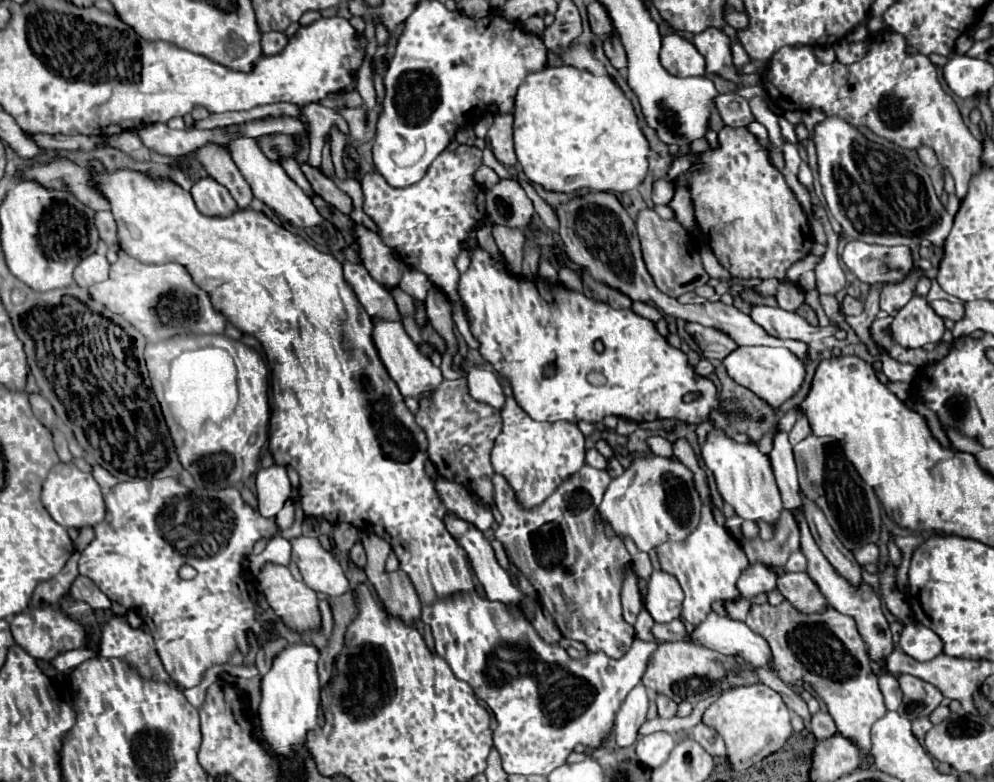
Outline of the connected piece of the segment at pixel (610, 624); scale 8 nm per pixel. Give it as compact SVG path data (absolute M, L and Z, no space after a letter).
M584 464L580 472L564 480L558 486L558 490L550 498L546 498L542 506L534 510L524 510L522 506L518 506L514 490L510 490L508 482L500 474L494 474L492 482L494 482L494 502L502 514L502 522L498 524L494 536L504 544L510 562L534 586L540 604L552 614L562 636L582 642L588 648L588 652L602 650L610 658L620 658L634 640L634 626L626 626L626 622L622 622L622 604L620 604L620 590L626 578L626 568L630 564L630 554L626 552L622 540L596 538L596 518L594 518L602 502L602 496L608 484L612 482L612 476L606 470L598 470Z

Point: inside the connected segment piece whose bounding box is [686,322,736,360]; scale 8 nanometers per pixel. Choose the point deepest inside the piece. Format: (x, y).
(714, 345)

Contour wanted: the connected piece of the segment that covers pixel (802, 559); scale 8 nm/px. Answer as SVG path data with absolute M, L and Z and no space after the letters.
M796 550L790 554L790 558L786 562L786 570L788 572L806 572L806 556L802 554L802 550Z

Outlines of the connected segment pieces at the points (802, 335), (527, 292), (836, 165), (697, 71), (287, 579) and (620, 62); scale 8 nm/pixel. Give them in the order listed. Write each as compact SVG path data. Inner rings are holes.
M752 306L750 308L750 318L762 326L770 336L774 338L790 338L790 340L802 340L806 344L814 340L822 340L826 336L836 336L838 340L846 338L846 331L838 326L810 326L802 316L796 312L788 312L782 308L770 308L770 306Z
M476 248L474 250L474 256L472 256L472 262L470 262L470 268L462 274L460 278L460 296L468 308L468 314L470 314L470 330L472 334L478 338L478 342L482 344L480 352L482 356L496 368L496 372L504 374L510 384L512 384L512 390L514 390L514 398L516 402L534 418L534 420L568 420L568 422L574 422L578 424L580 420L586 420L586 422L602 422L604 416L608 414L614 414L614 416L620 416L620 418L628 418L628 420L634 420L638 424L642 422L654 422L654 420L684 420L688 424L700 424L704 420L708 420L710 416L710 410L718 406L718 398L716 398L716 388L714 384L708 380L708 378L694 378L694 368L688 366L688 358L682 350L678 348L672 348L666 338L662 338L654 326L654 322L638 316L636 312L632 310L614 310L610 306L606 306L604 302L594 302L590 298L586 298L582 292L574 292L574 290L568 290L564 288L562 284L548 284L544 280L540 280L536 276L536 286L534 286L534 280L528 280L528 278L512 278L508 272L506 272L506 266L502 264L502 268L496 268L492 258L488 256L486 250L482 248ZM594 340L600 340L604 344L604 350L602 352L596 352L594 350ZM590 372L600 372L604 378L606 378L606 384L602 386L594 386L588 382L588 374ZM690 392L696 392L698 398L694 402L684 402L684 394L690 394Z
M826 116L824 122L816 124L812 130L812 138L818 156L822 192L824 198L828 196L828 210L840 222L846 238L884 244L884 246L904 244L910 248L916 248L922 240L928 240L932 244L944 244L952 228L952 216L940 204L932 188L930 176L926 174L924 168L918 168L906 156L894 150L886 150L884 146L870 142L858 128L850 126L838 116Z
M680 34L662 38L660 62L674 76L704 76L704 56Z
M266 562L260 570L260 574L256 576L256 584L264 592L268 606L274 610L274 614L278 614L284 620L284 624L288 628L298 630L298 632L308 630L308 628L320 628L320 612L318 612L316 592L310 586L306 586L302 580L294 580L288 566Z
M614 36L614 38L608 38L608 40L604 42L604 52L606 52L606 56L610 58L610 62L612 62L614 68L620 68L620 70L626 68L628 60L626 60L626 50L624 50L620 38L616 38L616 36Z

